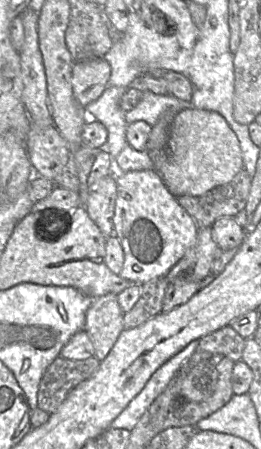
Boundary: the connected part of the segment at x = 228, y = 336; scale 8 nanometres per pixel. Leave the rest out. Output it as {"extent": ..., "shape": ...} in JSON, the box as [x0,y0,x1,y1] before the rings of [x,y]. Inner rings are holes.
{"extent":[196,326,245,363],"shape":[[[225,326],[199,339],[196,350],[228,357],[234,363],[241,360],[245,339],[231,326]]]}

